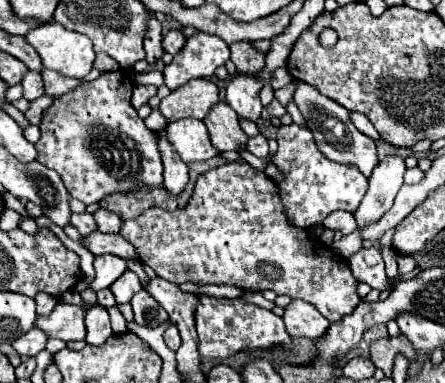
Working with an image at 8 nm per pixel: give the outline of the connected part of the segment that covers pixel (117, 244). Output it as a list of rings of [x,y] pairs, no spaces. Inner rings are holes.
[[[92,232],[92,234],[84,236],[82,246],[86,250],[90,250],[92,254],[116,254],[124,260],[138,258],[138,256],[134,256],[134,248],[130,248],[130,244],[126,244],[126,240],[122,240],[122,236],[118,236],[118,234]]]

